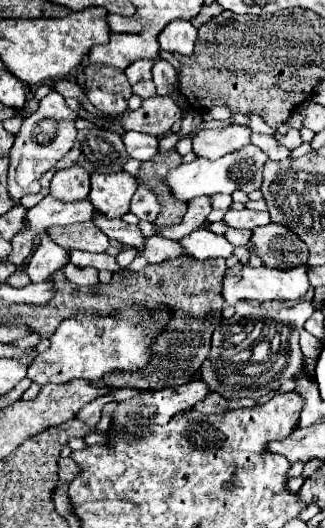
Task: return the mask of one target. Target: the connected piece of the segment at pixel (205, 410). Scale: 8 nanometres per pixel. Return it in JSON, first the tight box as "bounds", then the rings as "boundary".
{"bounds":[191,394,255,414],"boundary":[[[209,394],[205,400],[195,404],[191,410],[197,410],[199,414],[221,414],[231,408],[253,408],[255,400],[251,398],[239,398],[239,400],[223,400],[219,394]]]}

